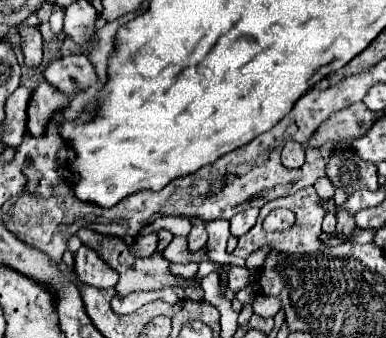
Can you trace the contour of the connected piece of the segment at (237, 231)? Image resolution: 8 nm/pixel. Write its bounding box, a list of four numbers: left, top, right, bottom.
[229,207,259,237]

